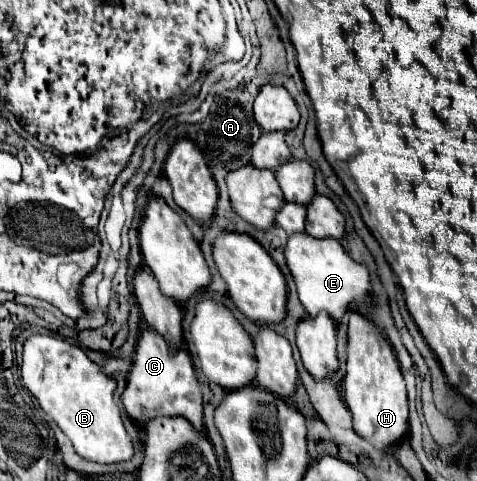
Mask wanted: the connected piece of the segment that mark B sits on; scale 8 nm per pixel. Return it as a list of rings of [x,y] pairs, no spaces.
[[[32,335],[24,343],[22,383],[38,399],[44,413],[72,441],[80,457],[106,465],[132,459],[132,437],[126,433],[120,409],[114,403],[116,381],[104,375],[80,347],[58,337]]]

